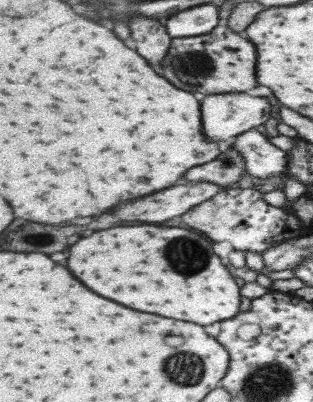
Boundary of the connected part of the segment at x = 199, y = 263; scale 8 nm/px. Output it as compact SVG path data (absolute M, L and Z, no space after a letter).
M137 225L137 227L113 227L107 231L97 231L93 237L85 237L73 245L69 257L69 269L99 295L113 299L125 307L133 307L145 313L165 315L169 319L193 321L197 325L213 325L239 315L241 309L241 289L229 273L207 234L187 231L181 227L157 227L157 225Z

